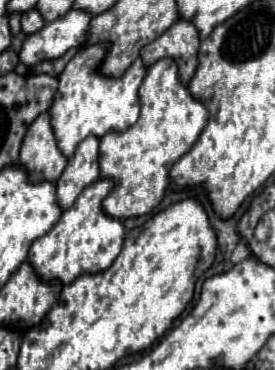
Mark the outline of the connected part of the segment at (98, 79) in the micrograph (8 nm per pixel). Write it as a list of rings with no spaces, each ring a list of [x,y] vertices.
[[[94,43],[80,47],[80,51],[70,59],[66,69],[60,73],[58,93],[50,107],[54,133],[58,137],[58,145],[66,157],[72,157],[78,143],[88,135],[102,137],[108,131],[124,131],[134,121],[138,121],[138,89],[142,85],[142,77],[146,77],[146,65],[142,59],[136,59],[132,67],[122,77],[106,77],[100,73],[100,67],[110,51],[110,43]]]

